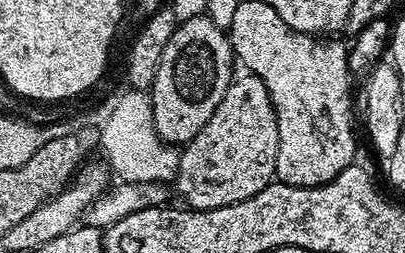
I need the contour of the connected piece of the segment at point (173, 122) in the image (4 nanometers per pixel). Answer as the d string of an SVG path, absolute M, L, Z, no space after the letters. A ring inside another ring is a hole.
M194 17L176 24L165 51L161 51L161 63L149 90L153 123L161 140L172 147L182 147L209 123L209 115L213 115L221 95L231 86L231 61L233 50L228 34L215 26L210 17Z

